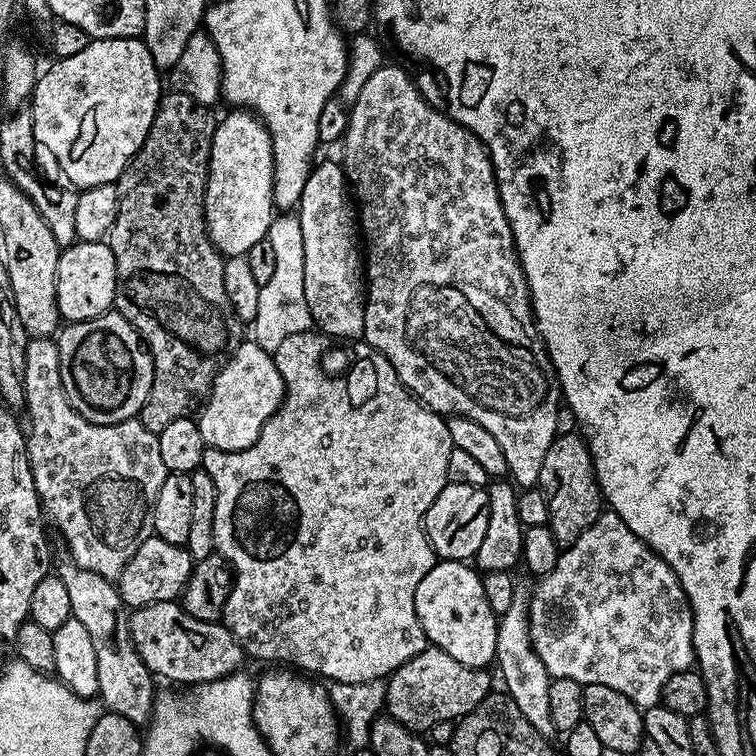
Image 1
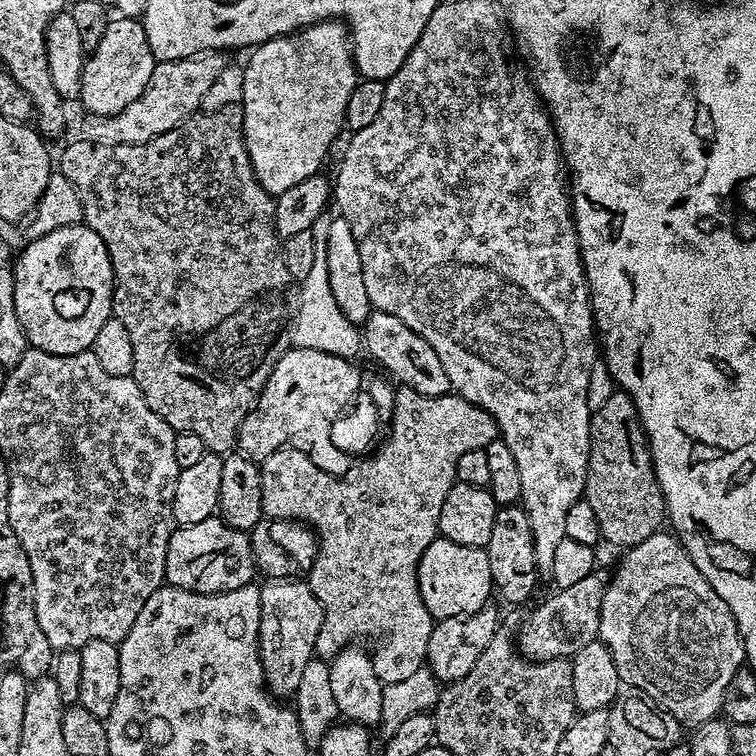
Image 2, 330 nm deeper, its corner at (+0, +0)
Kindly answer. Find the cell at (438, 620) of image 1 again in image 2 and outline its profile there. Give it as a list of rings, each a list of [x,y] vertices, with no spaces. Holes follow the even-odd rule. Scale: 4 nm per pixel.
[[[443,538],[430,542],[430,546],[422,554],[416,577],[422,602],[436,620],[474,614],[489,603],[494,592],[490,578],[490,558],[484,553],[484,549],[462,546]]]

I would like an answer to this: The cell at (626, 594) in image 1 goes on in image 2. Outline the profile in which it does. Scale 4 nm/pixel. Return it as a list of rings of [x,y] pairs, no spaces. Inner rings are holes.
[[[661,530],[650,534],[650,538],[646,538],[646,542],[638,542],[621,555],[624,557],[621,558],[616,573],[614,571],[611,573],[608,588],[602,598],[598,639],[606,645],[610,654],[614,654],[618,674],[625,685],[641,688],[646,694],[650,694],[650,698],[654,698],[657,704],[664,711],[670,713],[675,720],[680,721],[681,725],[699,726],[705,724],[708,720],[717,719],[722,706],[722,698],[726,694],[726,686],[730,686],[730,678],[734,678],[734,674],[739,668],[745,667],[744,642],[740,638],[740,631],[736,625],[734,614],[730,614],[730,606],[726,606],[726,602],[722,602],[722,598],[718,598],[718,594],[714,594],[714,586],[710,586],[710,582],[706,582],[706,578],[702,578],[698,566],[694,566],[688,551],[680,545],[679,539],[671,531],[668,531],[669,533],[667,531]]]

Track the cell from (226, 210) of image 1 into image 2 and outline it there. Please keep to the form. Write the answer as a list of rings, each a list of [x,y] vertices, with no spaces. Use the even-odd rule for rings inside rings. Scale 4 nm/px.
[[[323,20],[321,24],[312,24],[309,28],[302,28],[299,32],[294,32],[290,36],[277,36],[274,40],[267,40],[259,45],[251,53],[248,64],[243,65],[244,69],[244,99],[242,107],[244,109],[244,145],[250,154],[250,162],[258,182],[272,196],[278,197],[290,186],[298,186],[302,178],[310,178],[321,171],[324,159],[328,156],[328,151],[332,148],[332,143],[336,140],[340,128],[345,127],[344,115],[346,114],[346,102],[350,102],[350,94],[354,94],[354,86],[358,83],[358,73],[356,71],[356,61],[354,59],[354,45],[348,30],[348,25],[343,20]]]

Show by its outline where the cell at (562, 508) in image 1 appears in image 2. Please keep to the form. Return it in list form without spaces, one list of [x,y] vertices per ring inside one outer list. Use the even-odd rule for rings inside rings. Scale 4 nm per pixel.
[[[614,390],[610,398],[606,398],[603,406],[592,409],[590,418],[590,458],[588,459],[588,477],[584,487],[583,499],[590,502],[594,514],[598,517],[600,535],[609,540],[619,550],[627,550],[638,542],[646,542],[650,534],[661,531],[666,520],[664,495],[658,486],[658,478],[654,474],[652,453],[648,450],[648,441],[644,429],[640,426],[640,415],[634,402],[625,392]]]

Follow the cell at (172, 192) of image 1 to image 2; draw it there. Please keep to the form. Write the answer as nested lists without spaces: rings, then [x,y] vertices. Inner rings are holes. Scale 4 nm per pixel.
[[[240,104],[222,106],[222,110],[206,112],[197,110],[178,126],[150,138],[141,144],[97,144],[87,138],[72,140],[58,152],[58,171],[78,190],[84,211],[83,223],[88,225],[106,246],[112,263],[112,315],[126,326],[130,343],[134,345],[134,370],[132,379],[142,390],[146,402],[176,432],[198,434],[205,449],[217,454],[227,454],[237,447],[240,427],[246,414],[256,405],[274,366],[293,347],[292,327],[296,321],[298,288],[284,261],[282,238],[274,226],[276,201],[263,186],[252,169],[250,154],[244,145],[244,109]]]

